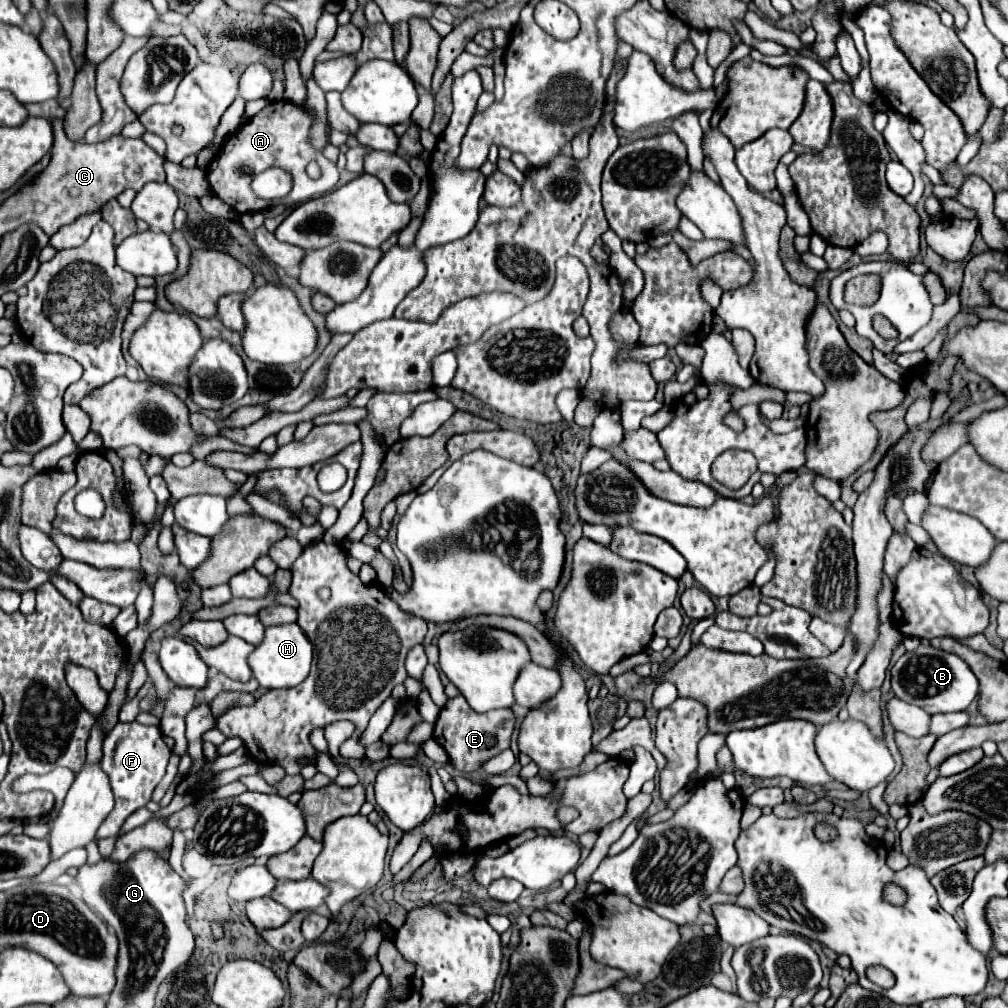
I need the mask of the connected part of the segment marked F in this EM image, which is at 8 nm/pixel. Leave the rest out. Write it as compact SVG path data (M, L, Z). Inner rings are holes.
M118 722L104 738L104 756L102 766L106 766L106 774L112 780L114 790L114 810L106 816L106 820L98 828L98 838L116 836L122 822L138 808L146 806L152 798L154 788L166 772L166 764L170 760L170 748L164 744L164 736L160 726L142 726L138 722Z

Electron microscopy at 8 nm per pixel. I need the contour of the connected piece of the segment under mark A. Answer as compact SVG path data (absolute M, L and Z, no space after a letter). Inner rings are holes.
M284 100L270 102L246 126L238 128L224 142L220 154L210 162L208 176L206 176L210 182L210 190L238 214L262 212L264 208L276 206L276 204L298 206L310 198L316 198L316 196L322 196L330 190L334 190L340 172L338 172L336 164L324 156L322 150L316 150L312 146L312 134L310 134L312 126L314 126L314 116L306 108L296 106L292 102L284 102ZM310 160L318 160L318 164L322 168L322 176L318 180L312 180L306 174L306 164ZM264 168L282 168L292 174L292 192L284 200L276 200L276 202L244 200L248 196L254 196L248 188L252 174L258 174Z

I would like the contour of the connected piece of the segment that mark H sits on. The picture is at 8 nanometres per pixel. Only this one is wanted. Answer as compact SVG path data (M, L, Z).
M286 624L286 626L270 626L266 628L264 640L254 648L254 652L248 656L248 664L254 672L254 678L260 682L262 688L294 688L302 684L310 672L312 664L312 644L306 638L304 630L298 624Z

